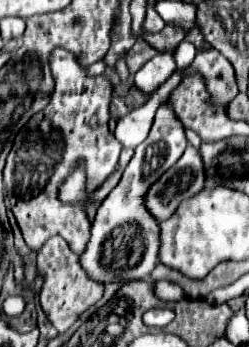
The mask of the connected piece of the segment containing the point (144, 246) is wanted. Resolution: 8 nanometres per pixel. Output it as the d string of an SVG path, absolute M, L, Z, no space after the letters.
M159 107L149 137L135 149L135 155L125 167L117 187L97 207L95 219L91 223L91 237L85 251L79 255L79 263L87 277L107 285L113 281L127 283L133 279L143 279L151 273L157 263L159 225L143 207L143 195L155 179L159 179L171 165L177 163L185 151L185 145L187 139L181 121L171 109Z

